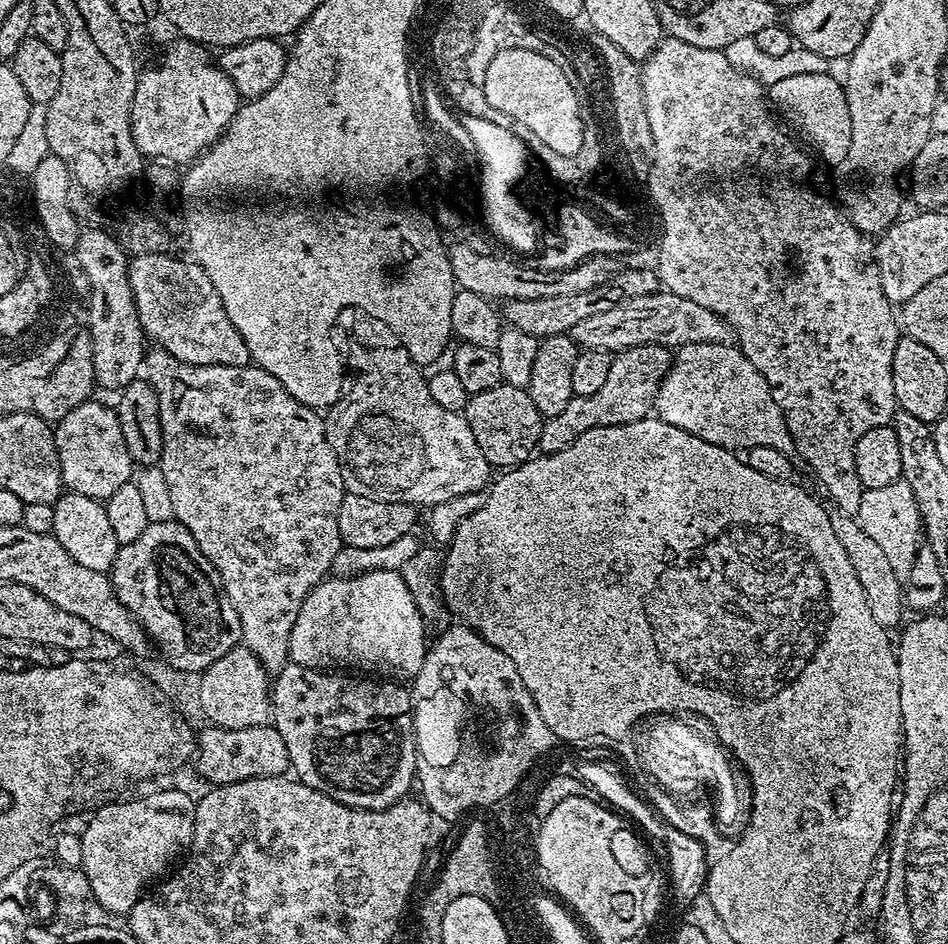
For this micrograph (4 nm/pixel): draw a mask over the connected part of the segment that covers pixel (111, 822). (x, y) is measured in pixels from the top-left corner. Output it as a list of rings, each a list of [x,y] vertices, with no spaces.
[[[169,788],[156,794],[141,794],[134,802],[112,805],[92,820],[80,836],[82,869],[94,898],[109,914],[131,912],[149,885],[163,877],[173,867],[172,859],[179,857],[192,842],[196,821],[193,797]]]

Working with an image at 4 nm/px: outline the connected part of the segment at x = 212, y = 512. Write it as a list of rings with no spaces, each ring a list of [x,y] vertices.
[[[152,350],[145,355],[144,362],[140,365],[140,376],[148,381],[148,385],[158,396],[158,418],[162,432],[162,450],[158,467],[162,478],[166,478],[167,489],[170,490],[170,506],[174,506],[174,519],[194,538],[194,542],[200,547],[201,557],[207,561],[211,571],[218,577],[219,587],[227,603],[238,614],[243,647],[250,649],[256,655],[265,672],[278,673],[284,669],[285,664],[289,663],[290,634],[300,608],[304,605],[304,599],[332,572],[334,558],[342,551],[340,532],[336,529],[336,513],[340,511],[340,504],[346,493],[339,476],[336,475],[336,460],[324,438],[324,423],[321,417],[316,417],[319,416],[317,409],[305,408],[304,405],[297,403],[284,393],[274,377],[255,366],[239,364],[198,366],[175,360],[168,352]]]

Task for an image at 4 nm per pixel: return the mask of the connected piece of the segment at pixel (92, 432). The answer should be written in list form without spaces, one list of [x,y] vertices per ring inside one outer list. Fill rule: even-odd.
[[[80,404],[55,425],[58,462],[64,487],[69,492],[86,494],[101,502],[110,498],[118,486],[129,483],[134,476],[134,465],[122,442],[122,428],[111,407],[104,404]]]

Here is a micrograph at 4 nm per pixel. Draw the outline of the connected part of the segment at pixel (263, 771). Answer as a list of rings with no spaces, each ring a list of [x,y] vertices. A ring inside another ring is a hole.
[[[267,723],[250,726],[242,730],[230,730],[215,726],[204,726],[194,740],[195,771],[201,781],[212,786],[233,784],[250,778],[274,778],[289,771],[286,742],[275,726]],[[200,771],[200,772],[199,772]]]

